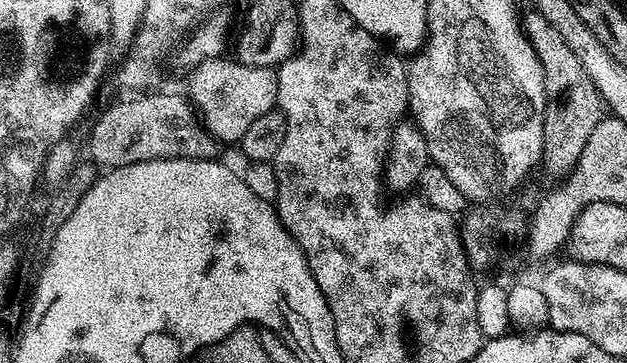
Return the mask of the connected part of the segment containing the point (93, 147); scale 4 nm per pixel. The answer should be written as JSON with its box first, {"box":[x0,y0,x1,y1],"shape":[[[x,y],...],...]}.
{"box":[87,91,218,170],"shape":[[[156,91],[137,95],[140,96],[137,100],[124,100],[121,104],[112,104],[97,118],[96,125],[88,136],[87,159],[91,163],[101,169],[111,170],[151,160],[210,160],[217,155],[218,142],[205,131],[191,103],[183,95],[171,96],[168,92]]]}

